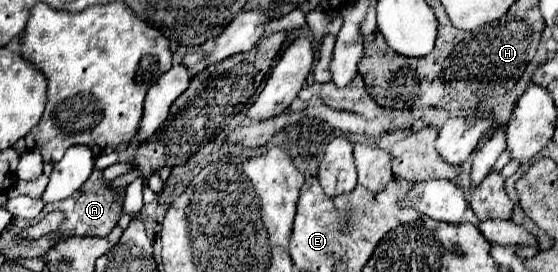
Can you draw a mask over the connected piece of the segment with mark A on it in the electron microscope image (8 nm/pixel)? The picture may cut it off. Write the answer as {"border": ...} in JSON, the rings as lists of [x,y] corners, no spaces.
{"border":[[[94,169],[88,183],[84,183],[84,187],[80,187],[80,191],[76,191],[76,195],[70,195],[68,199],[46,205],[46,209],[42,213],[46,215],[50,211],[62,211],[64,213],[64,221],[56,229],[56,241],[70,237],[70,233],[72,235],[104,237],[118,225],[118,219],[120,219],[120,213],[122,213],[122,203],[120,203],[120,195],[110,187],[110,181],[102,179],[102,171]]]}

